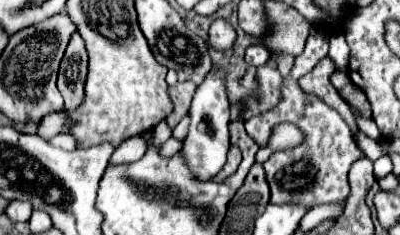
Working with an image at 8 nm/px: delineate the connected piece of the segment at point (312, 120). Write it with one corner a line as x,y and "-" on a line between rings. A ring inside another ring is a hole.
311,29
305,51
299,57
295,57
295,65
293,65
289,77
283,79
281,103
275,109
271,109
263,115
255,115
249,121
245,121
247,135
253,137
259,147
269,141
273,127
279,123
293,123
303,133
303,141
297,147
275,151
263,165
269,187
271,187
271,203
299,201
299,203
313,207
319,203
341,201
349,195
349,183
347,183
349,167
355,159
363,157
363,151
353,143
351,129
341,119
341,115
335,109
327,107
321,99
303,95
303,91
299,91
297,79
301,75
313,71
313,67
323,57
327,57
327,49
329,49
329,35
319,29

